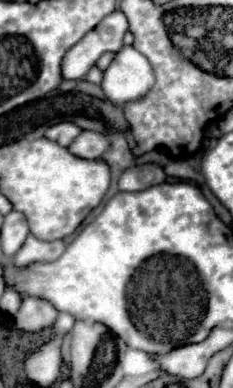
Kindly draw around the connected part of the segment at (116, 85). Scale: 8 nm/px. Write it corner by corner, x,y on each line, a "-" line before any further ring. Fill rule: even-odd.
122,46
108,70
104,72
102,90
114,104
124,104
142,98
154,86
154,72
134,46

